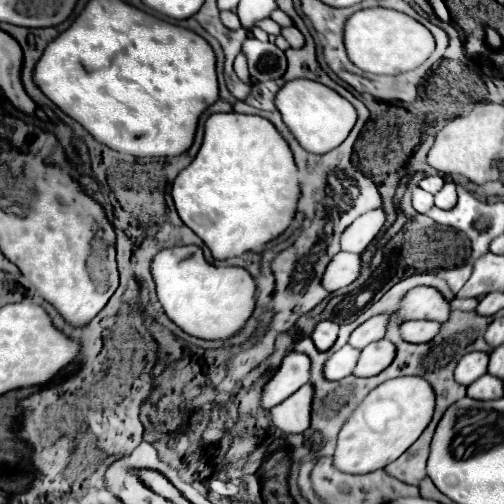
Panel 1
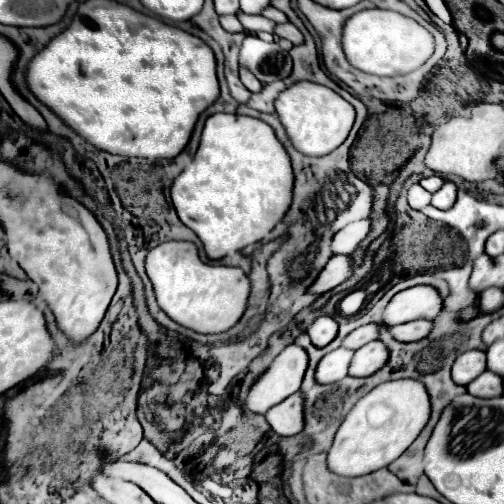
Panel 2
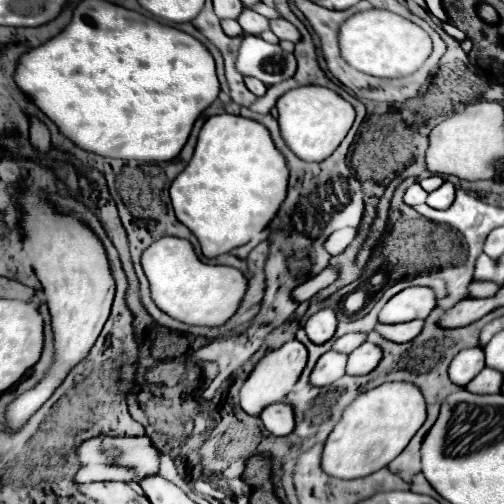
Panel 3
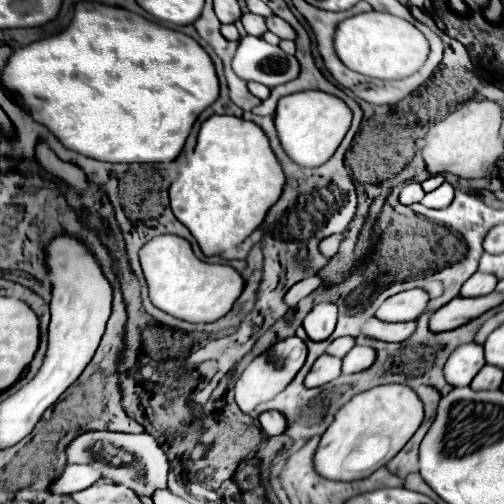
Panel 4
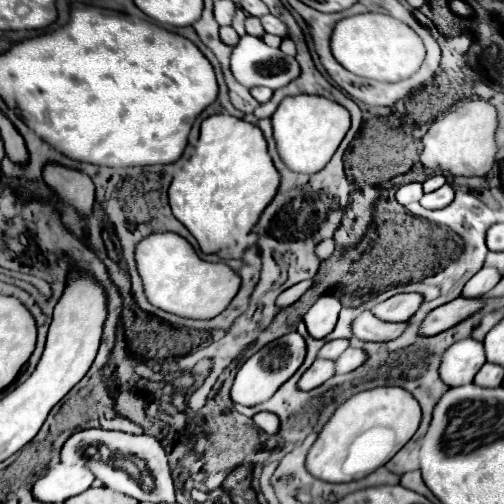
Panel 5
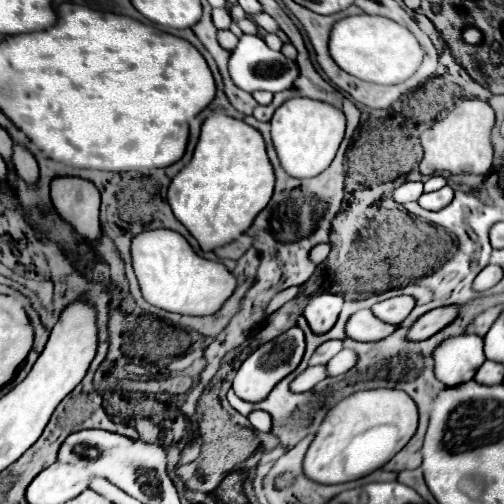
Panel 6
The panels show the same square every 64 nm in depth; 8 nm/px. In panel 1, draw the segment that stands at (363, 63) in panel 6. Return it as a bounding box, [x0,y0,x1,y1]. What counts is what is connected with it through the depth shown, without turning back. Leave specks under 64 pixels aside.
[344,8,434,74]

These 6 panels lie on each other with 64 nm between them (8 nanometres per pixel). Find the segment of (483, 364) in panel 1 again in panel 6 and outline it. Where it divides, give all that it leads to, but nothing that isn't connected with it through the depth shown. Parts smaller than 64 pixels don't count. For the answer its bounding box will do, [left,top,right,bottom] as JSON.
[434,334,486,386]

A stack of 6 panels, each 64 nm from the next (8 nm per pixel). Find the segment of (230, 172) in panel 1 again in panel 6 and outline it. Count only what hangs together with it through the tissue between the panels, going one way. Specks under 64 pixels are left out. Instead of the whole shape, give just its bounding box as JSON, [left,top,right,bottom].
[168,114,274,252]

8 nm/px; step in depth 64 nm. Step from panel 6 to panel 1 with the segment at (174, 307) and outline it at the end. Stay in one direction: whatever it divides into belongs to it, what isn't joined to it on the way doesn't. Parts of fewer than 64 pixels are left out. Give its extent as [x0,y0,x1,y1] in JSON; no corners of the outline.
[150,246,256,340]

